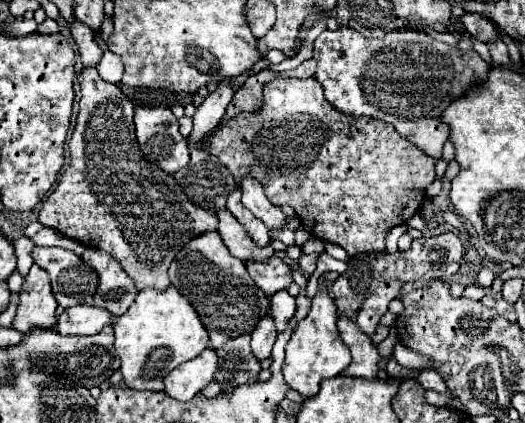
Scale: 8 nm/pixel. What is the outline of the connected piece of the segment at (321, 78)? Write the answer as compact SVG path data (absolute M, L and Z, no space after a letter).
M340 24L336 32L324 30L316 38L314 60L318 62L316 80L322 84L324 96L332 108L348 112L350 116L372 116L392 124L400 136L404 136L416 148L428 152L428 156L434 160L442 158L442 146L450 134L450 128L440 120L442 112L450 106L450 102L462 96L472 82L486 78L486 62L476 52L456 52L456 46L438 42L414 28L400 28L384 38L366 38Z

